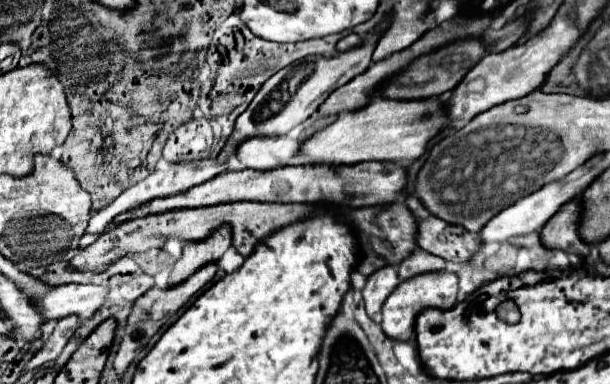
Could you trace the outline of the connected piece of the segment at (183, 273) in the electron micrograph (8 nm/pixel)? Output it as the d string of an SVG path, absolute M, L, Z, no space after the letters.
M221 225L215 235L209 235L209 239L201 239L199 243L185 243L181 257L175 261L175 267L169 275L169 285L177 285L189 275L197 271L197 267L203 267L205 263L219 261L221 255L231 245L231 227Z

